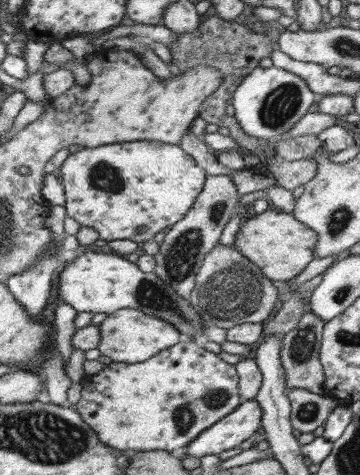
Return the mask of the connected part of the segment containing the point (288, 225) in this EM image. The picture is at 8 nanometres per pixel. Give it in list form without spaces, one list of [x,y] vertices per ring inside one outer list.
[[[268,210],[245,217],[236,233],[235,245],[273,283],[281,284],[299,275],[313,259],[317,234],[295,220],[291,214]]]

